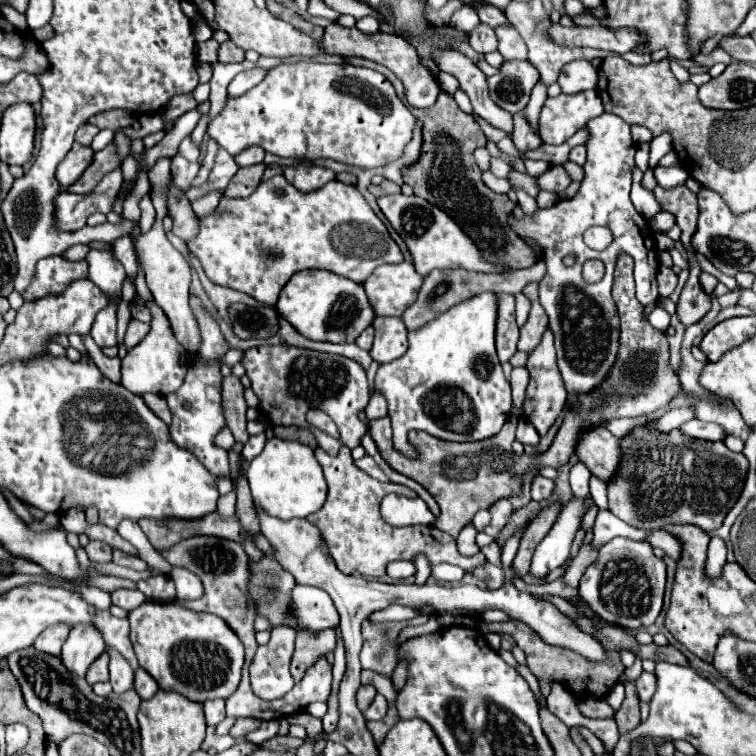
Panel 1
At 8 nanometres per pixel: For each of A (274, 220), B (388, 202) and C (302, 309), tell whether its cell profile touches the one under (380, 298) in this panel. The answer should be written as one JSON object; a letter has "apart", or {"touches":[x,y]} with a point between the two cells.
{"A":{"touches":[380,265]},"B":{"touches":[416,271]},"C":{"touches":[367,300]}}

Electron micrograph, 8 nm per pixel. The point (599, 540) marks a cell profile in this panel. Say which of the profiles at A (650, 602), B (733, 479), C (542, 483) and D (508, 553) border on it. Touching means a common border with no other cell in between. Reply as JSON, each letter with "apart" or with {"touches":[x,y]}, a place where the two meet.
{"A":{"touches":[621,536]},"B":{"touches":[627,522]},"C":"apart","D":"apart"}

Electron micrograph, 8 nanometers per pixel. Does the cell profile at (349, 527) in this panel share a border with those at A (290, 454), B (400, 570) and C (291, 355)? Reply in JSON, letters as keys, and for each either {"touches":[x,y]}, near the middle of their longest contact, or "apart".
{"A":{"touches":[324,480]},"B":{"touches":[396,560]},"C":{"touches":[338,451]}}

